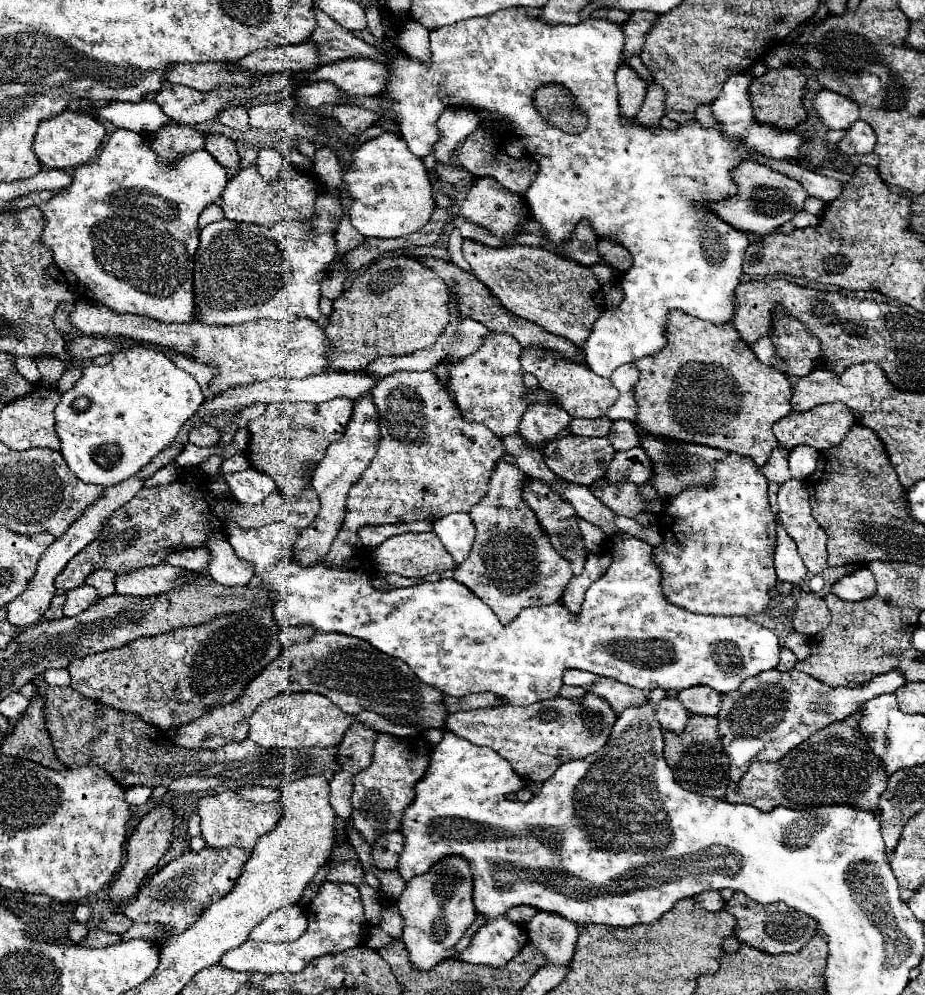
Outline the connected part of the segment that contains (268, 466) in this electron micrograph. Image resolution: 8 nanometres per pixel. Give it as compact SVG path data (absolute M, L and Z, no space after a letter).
M336 397L326 403L268 405L266 413L250 423L250 441L244 455L248 457L252 469L272 477L278 491L282 491L288 497L288 501L294 501L306 487L304 476L307 471L313 473L318 461L322 461L328 445L344 435L346 425L352 417L352 409L354 401L346 397Z

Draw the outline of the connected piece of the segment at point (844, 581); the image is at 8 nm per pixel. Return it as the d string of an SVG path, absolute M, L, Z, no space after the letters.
M860 567L856 573L836 581L832 585L832 593L844 601L862 601L876 593L876 579L870 569Z

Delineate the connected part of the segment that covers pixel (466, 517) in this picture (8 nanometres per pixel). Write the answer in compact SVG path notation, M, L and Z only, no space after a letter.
M450 513L434 523L434 531L442 539L448 553L452 553L456 563L462 563L468 557L476 535L470 513Z

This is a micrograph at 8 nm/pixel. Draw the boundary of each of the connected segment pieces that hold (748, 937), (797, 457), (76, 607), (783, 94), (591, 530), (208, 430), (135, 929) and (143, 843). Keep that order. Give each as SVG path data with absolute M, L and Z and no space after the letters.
M734 893L730 901L726 901L724 909L734 913L738 925L736 925L736 939L742 943L748 943L754 949L762 949L766 953L778 955L778 953L796 953L800 951L818 931L818 923L802 913L786 907L784 903L772 903L772 905L762 905L754 903L752 899L746 899L742 893Z
M806 445L794 447L790 451L790 471L792 471L792 477L798 479L798 481L804 481L808 475L814 473L816 459L818 459L818 451L814 451L812 447L806 447Z
M82 585L74 591L68 591L66 593L66 607L64 607L64 615L66 617L74 617L78 613L82 613L84 609L92 607L96 601L100 599L98 591L94 587L88 587L88 585Z
M780 67L770 69L762 77L756 77L750 85L750 99L754 107L754 115L760 123L772 123L782 127L796 127L798 123L806 121L806 107L804 107L804 93L806 93L806 77L796 67Z
M580 519L580 531L582 531L582 537L584 537L584 545L586 545L586 551L588 553L598 553L602 551L602 543L604 543L604 533L600 527L594 527L592 523Z
M202 423L202 425L194 427L194 429L190 429L188 441L192 445L198 445L198 447L214 447L220 441L220 433L218 433L218 429Z
M134 923L126 933L120 935L122 941L132 941L132 939L150 939L150 941L156 941L160 937L164 937L164 931L156 923Z
M156 805L152 811L148 811L142 817L140 825L132 833L132 837L128 839L126 863L118 871L118 875L112 883L112 889L110 889L110 899L114 901L114 905L118 905L120 901L130 901L138 893L146 873L152 867L156 867L158 861L162 859L162 855L168 851L168 847L172 843L172 831L174 831L174 807L172 805Z

